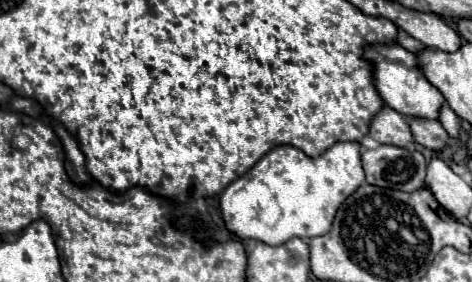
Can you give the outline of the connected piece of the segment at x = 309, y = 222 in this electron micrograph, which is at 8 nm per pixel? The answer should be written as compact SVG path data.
M335 143L315 159L297 147L279 145L221 193L221 213L227 229L239 239L283 245L293 237L311 239L329 233L341 201L363 183L359 143Z

